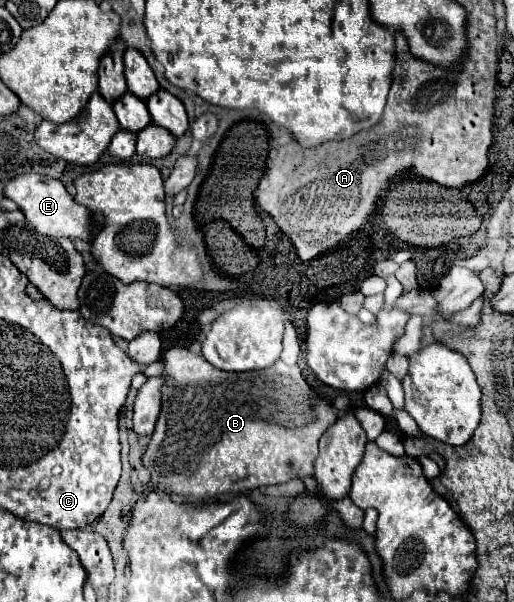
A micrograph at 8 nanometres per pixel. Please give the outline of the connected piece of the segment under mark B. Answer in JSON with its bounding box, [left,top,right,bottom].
[142,348,336,498]

